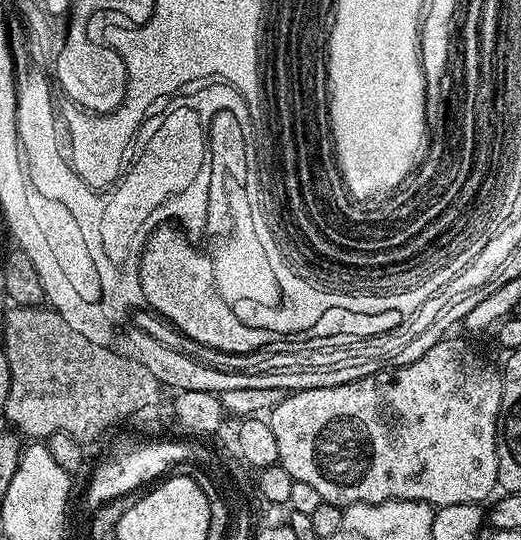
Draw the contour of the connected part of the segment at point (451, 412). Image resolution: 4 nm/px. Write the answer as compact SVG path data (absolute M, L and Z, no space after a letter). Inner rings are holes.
M444 338L444 339L441 339L441 340L439 340L439 341L438 341L438 342L437 342L437 346L433 346L433 350L429 350L429 351L428 351L428 352L426 352L426 353L425 353L425 354L421 354L421 358L417 358L417 362L409 362L409 363L408 363L408 364L406 364L406 365L405 365L405 366L401 366L401 367L400 367L400 368L389 368L389 367L386 367L386 366L384 366L384 368L383 368L383 369L381 369L381 370L380 370L380 371L379 371L379 372L374 372L374 373L373 373L373 374L369 374L369 375L368 375L368 376L366 376L366 377L365 377L365 378L361 378L361 379L360 379L360 380L354 380L354 381L353 381L353 382L345 382L345 383L344 383L344 384L342 384L342 385L341 385L341 386L329 386L329 387L328 387L328 388L301 388L301 389L298 389L298 390L295 390L295 391L292 391L292 392L291 392L291 393L290 393L290 394L287 394L287 395L284 395L284 397L283 397L283 401L281 401L281 402L280 402L280 403L279 403L279 404L278 404L278 405L277 405L277 407L275 407L275 408L274 408L274 410L273 410L273 411L272 411L272 412L270 412L270 414L269 414L269 419L270 419L270 422L271 422L271 429L272 429L272 430L273 430L273 435L274 435L274 436L276 436L276 437L277 437L277 454L278 454L278 455L279 455L279 463L278 463L278 464L280 464L280 466L281 466L281 467L283 467L283 468L284 468L284 470L286 470L286 472L288 472L288 474L289 474L289 475L291 475L291 476L292 476L292 477L293 477L293 478L294 478L294 479L295 479L295 480L296 480L296 481L297 481L297 482L305 482L305 483L306 483L306 484L308 484L308 485L309 485L309 486L314 486L314 488L315 488L315 489L316 489L316 490L317 490L317 494L321 494L321 498L322 498L322 499L323 499L323 503L324 503L324 504L336 504L336 506L338 506L338 507L339 507L339 508L342 508L342 509L344 509L344 508L348 508L348 507L349 507L349 506L350 506L350 504L380 504L380 503L381 503L381 502L389 502L389 501L390 501L390 500L416 500L416 501L417 501L417 502L425 502L425 503L426 503L426 504L430 504L430 505L431 505L431 507L432 507L432 508L434 508L434 509L437 509L437 508L444 508L444 507L445 507L445 506L457 506L457 505L458 505L458 504L477 504L477 505L482 505L482 504L483 504L483 503L484 503L484 501L483 501L483 499L485 499L485 498L486 498L486 496L487 496L487 495L489 495L489 494L490 494L490 492L491 492L491 491L493 491L493 490L494 490L494 491L496 491L496 488L497 488L497 485L498 485L498 482L499 482L499 463L498 463L498 462L497 462L497 446L498 446L498 445L499 445L499 411L500 411L500 410L501 410L501 390L502 390L502 389L503 389L503 378L502 378L502 375L501 375L501 372L500 372L500 369L499 369L499 368L498 368L498 367L496 367L496 365L495 365L495 368L494 368L494 366L493 366L493 365L491 365L491 364L490 364L490 362L489 362L489 361L487 361L487 360L486 360L486 358L485 358L485 357L483 357L483 356L482 356L482 354L481 354L481 353L479 353L479 352L474 352L474 350L473 350L473 349L471 349L471 348L470 348L470 346L469 346L469 345L467 345L467 344L466 344L466 342L465 342L465 341L463 341L463 340L451 340L451 339L452 339L452 338Z

